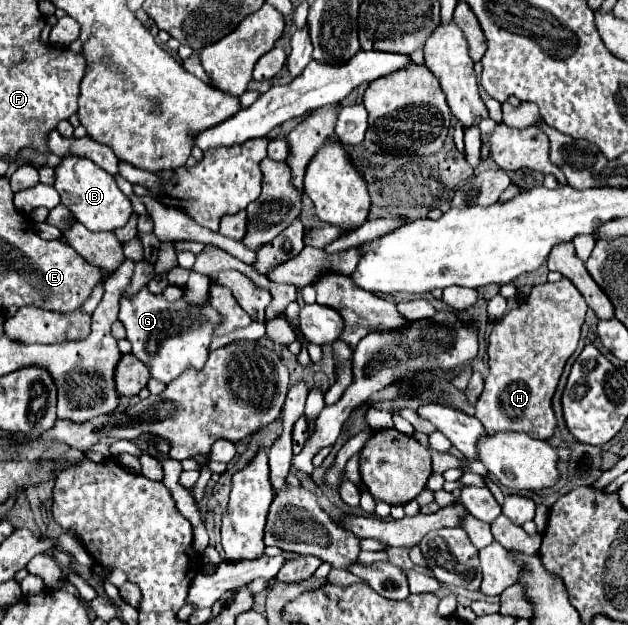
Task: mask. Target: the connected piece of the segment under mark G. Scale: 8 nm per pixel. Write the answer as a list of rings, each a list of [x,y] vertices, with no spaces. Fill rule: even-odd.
[[[142,288],[134,298],[120,300],[120,320],[132,344],[132,354],[150,368],[152,378],[168,384],[188,366],[200,370],[208,358],[208,346],[222,322],[222,316],[208,300],[202,306],[186,302],[184,296],[168,302],[164,296],[152,296],[148,288]]]

